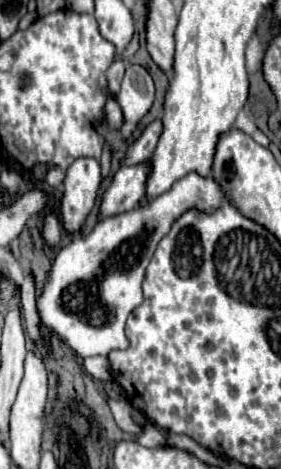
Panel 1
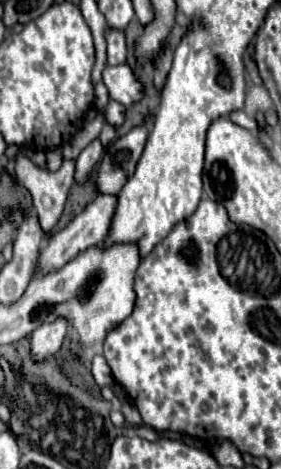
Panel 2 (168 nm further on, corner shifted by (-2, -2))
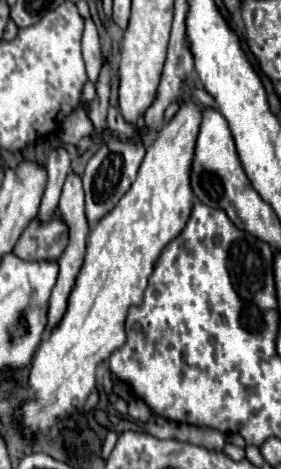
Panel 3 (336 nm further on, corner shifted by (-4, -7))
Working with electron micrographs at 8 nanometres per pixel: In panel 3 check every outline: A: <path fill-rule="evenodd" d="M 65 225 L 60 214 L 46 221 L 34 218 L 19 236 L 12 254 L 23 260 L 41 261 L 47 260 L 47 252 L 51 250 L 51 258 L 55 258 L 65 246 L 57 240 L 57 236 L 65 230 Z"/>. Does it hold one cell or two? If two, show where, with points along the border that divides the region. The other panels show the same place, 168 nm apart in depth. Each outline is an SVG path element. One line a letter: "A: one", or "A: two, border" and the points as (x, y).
A: one

